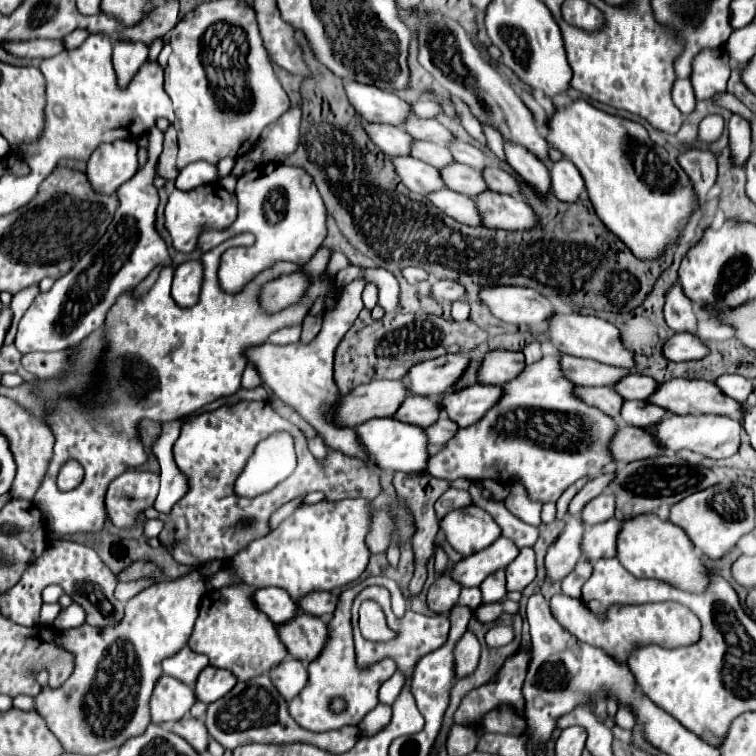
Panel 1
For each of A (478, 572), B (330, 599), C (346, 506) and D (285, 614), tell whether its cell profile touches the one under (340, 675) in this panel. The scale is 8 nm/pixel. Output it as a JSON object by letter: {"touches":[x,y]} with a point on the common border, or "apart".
{"A":"apart","B":{"touches":[335,607]},"C":{"touches":[356,581]},"D":"apart"}

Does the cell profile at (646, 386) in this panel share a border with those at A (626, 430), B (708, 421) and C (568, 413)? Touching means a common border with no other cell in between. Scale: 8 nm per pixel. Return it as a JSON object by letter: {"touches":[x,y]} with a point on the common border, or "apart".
{"A":"apart","B":"apart","C":"apart"}

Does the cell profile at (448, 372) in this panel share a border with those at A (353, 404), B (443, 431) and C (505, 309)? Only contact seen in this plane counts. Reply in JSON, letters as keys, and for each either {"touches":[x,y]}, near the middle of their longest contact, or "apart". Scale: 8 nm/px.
{"A":{"touches":[408,386]},"B":"apart","C":"apart"}

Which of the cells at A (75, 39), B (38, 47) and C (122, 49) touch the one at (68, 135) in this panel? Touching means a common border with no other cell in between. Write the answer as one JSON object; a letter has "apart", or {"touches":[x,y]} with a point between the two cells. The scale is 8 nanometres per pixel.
{"A":{"touches":[79,46]},"B":{"touches":[52,55]},"C":{"touches":[115,70]}}

